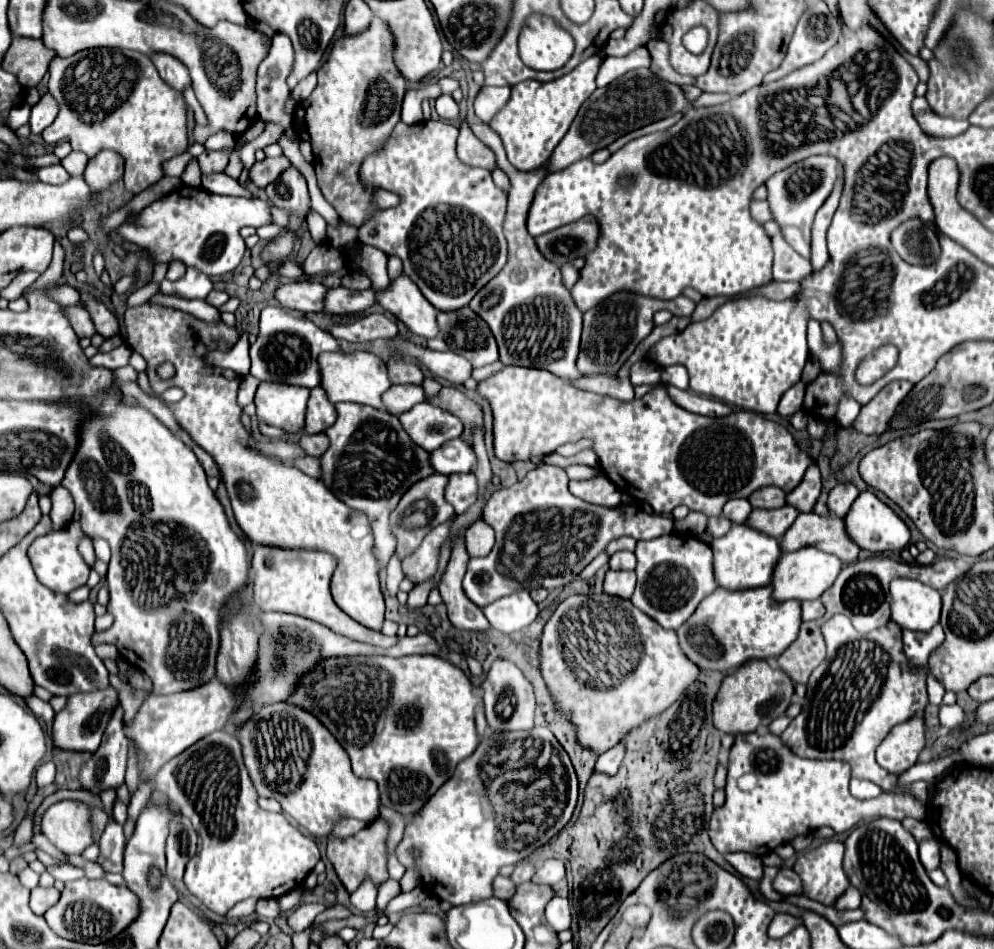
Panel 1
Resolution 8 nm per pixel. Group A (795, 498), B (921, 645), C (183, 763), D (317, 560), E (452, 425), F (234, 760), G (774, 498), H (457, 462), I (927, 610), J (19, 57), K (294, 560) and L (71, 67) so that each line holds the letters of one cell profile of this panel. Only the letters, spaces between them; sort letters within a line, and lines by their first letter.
A
B
C F
D K
E
G
H
I
J
L

